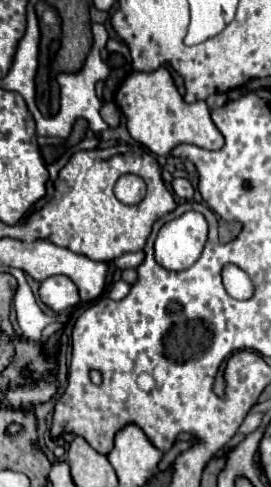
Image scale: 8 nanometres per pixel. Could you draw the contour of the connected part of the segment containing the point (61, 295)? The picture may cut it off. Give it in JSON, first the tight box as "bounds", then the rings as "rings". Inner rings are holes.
{"bounds":[39,276,81,314],"rings":[[[51,276],[43,280],[39,288],[39,298],[57,314],[81,304],[79,290],[73,280],[69,280],[69,276]]]}

